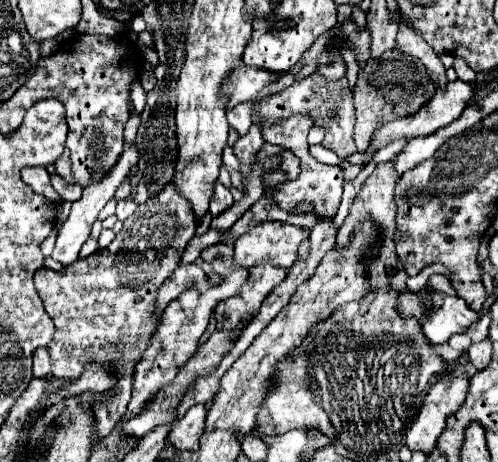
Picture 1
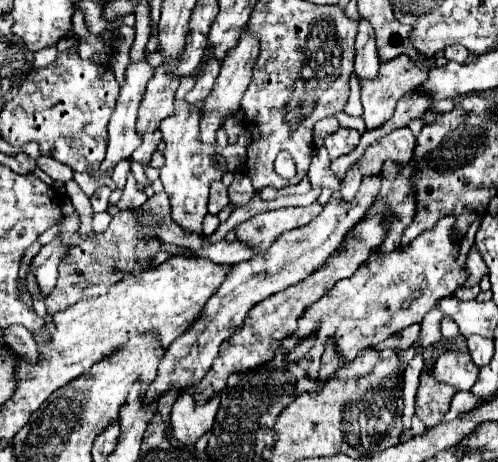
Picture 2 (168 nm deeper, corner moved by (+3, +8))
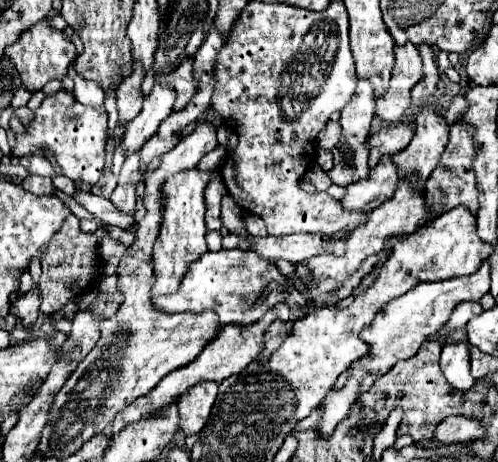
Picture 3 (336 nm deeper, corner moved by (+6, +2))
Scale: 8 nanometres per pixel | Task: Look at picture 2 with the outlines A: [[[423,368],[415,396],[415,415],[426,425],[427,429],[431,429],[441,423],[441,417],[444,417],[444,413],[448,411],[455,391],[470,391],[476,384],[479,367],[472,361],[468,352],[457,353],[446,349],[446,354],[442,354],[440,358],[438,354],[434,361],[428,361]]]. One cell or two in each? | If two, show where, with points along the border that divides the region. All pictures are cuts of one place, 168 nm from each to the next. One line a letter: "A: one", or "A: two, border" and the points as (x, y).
A: two, border (434, 361), (430, 370), (431, 376), (442, 385), (449, 386), (454, 391)

